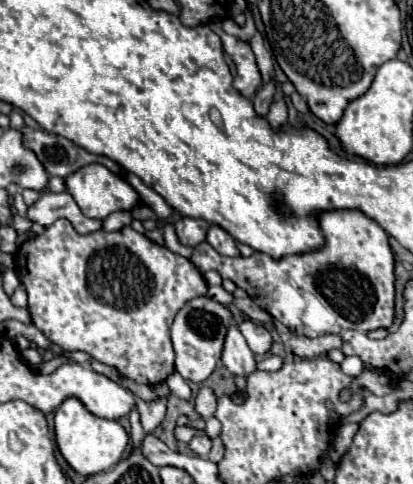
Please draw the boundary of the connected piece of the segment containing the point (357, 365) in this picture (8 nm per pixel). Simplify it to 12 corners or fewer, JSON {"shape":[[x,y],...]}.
{"shape":[[356,356],[344,358],[340,368],[348,376],[362,372],[362,362]]}

